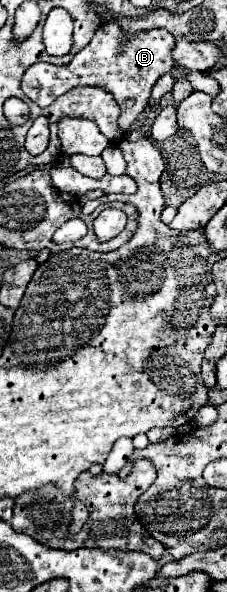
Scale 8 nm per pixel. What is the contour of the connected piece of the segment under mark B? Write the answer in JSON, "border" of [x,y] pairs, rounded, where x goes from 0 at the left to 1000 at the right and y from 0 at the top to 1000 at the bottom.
{"border":[[[485,34],[485,37],[458,37],[423,51],[414,64],[396,68],[396,74],[379,81],[361,81],[352,88],[326,91],[308,108],[247,111],[247,108],[211,108],[211,105],[167,105],[167,108],[132,111],[106,122],[97,152],[141,172],[159,172],[167,179],[194,182],[326,145],[388,145],[388,142],[449,145],[502,159],[502,166],[529,179],[520,220],[555,223],[590,209],[608,193],[643,182],[643,176],[652,176],[643,169],[661,166],[661,152],[670,152],[678,139],[714,125],[731,125],[740,115],[767,108],[767,101],[749,95],[758,74],[767,74],[767,61],[705,47],[626,51],[626,54],[581,57],[573,64],[546,64],[529,41],[511,34]]]}

